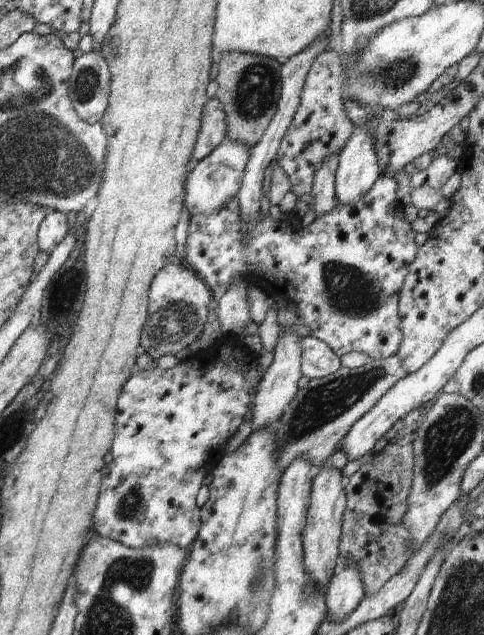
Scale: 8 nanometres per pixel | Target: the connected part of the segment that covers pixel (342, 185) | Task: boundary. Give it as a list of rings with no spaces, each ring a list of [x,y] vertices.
[[[354,126],[353,135],[345,144],[338,155],[334,190],[338,205],[353,205],[357,203],[373,187],[377,178],[381,175],[378,157],[373,147],[374,137],[372,127],[367,128]]]

